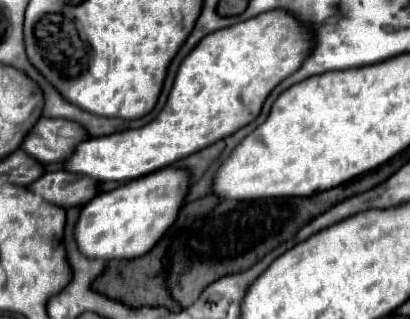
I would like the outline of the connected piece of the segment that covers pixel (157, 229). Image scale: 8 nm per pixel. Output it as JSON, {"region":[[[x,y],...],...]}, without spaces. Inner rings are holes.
{"region":[[[163,169],[129,181],[113,191],[99,193],[81,207],[73,239],[81,255],[89,259],[135,259],[145,255],[175,221],[187,193],[187,171]]]}

